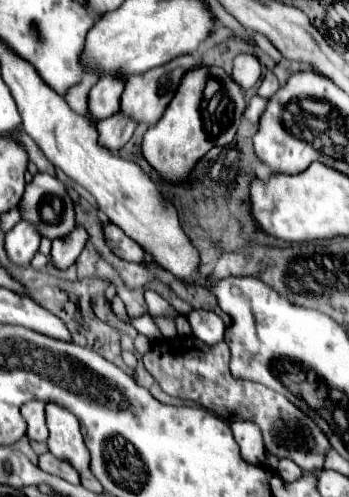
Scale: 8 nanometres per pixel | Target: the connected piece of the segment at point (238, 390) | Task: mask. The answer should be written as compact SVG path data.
M178 335L174 339L158 339L152 341L152 347L146 355L142 355L144 367L158 381L164 393L192 401L228 423L234 421L252 421L262 429L262 441L266 453L278 459L292 459L302 471L322 471L324 459L328 455L330 441L318 429L318 425L302 413L294 403L290 403L284 395L250 381L238 381L230 375L228 361L230 349L224 341L216 345L206 345L194 335Z

